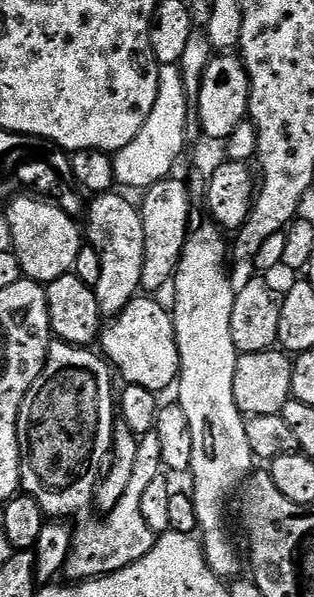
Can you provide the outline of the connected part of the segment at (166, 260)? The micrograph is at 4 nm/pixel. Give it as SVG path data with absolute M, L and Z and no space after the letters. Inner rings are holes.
M171 176L160 180L156 185L141 195L140 209L142 211L142 223L144 224L144 272L142 273L142 290L147 295L157 295L157 290L162 290L171 285L174 276L178 272L178 265L182 259L182 253L186 247L186 239L189 238L192 229L190 222L190 197L192 191L185 181L181 182L178 176Z

